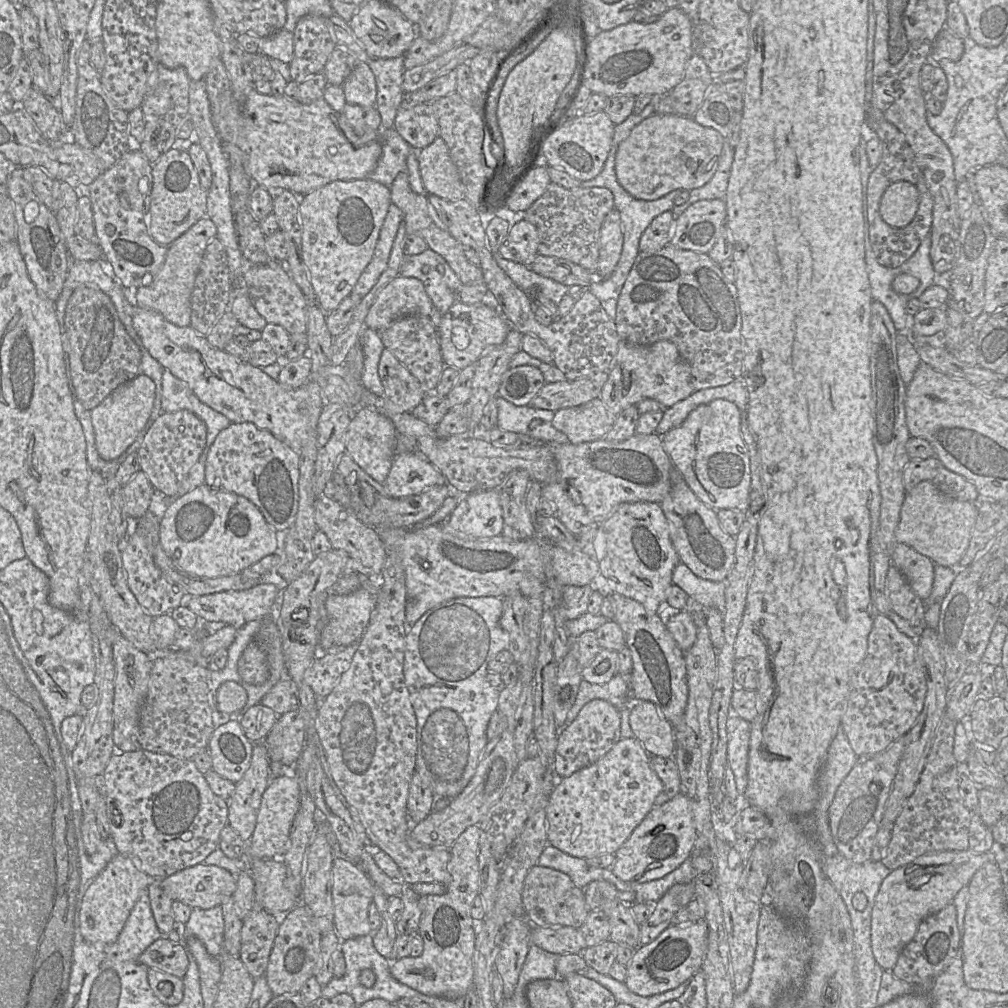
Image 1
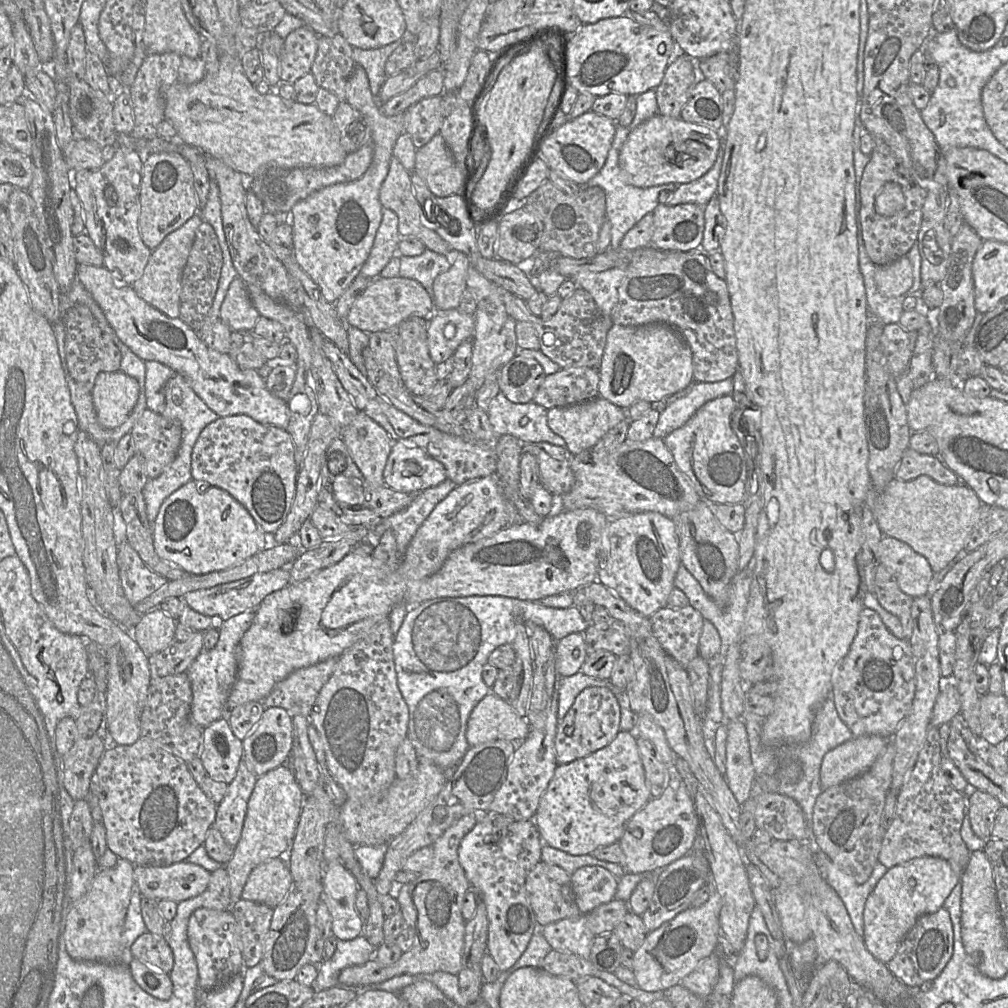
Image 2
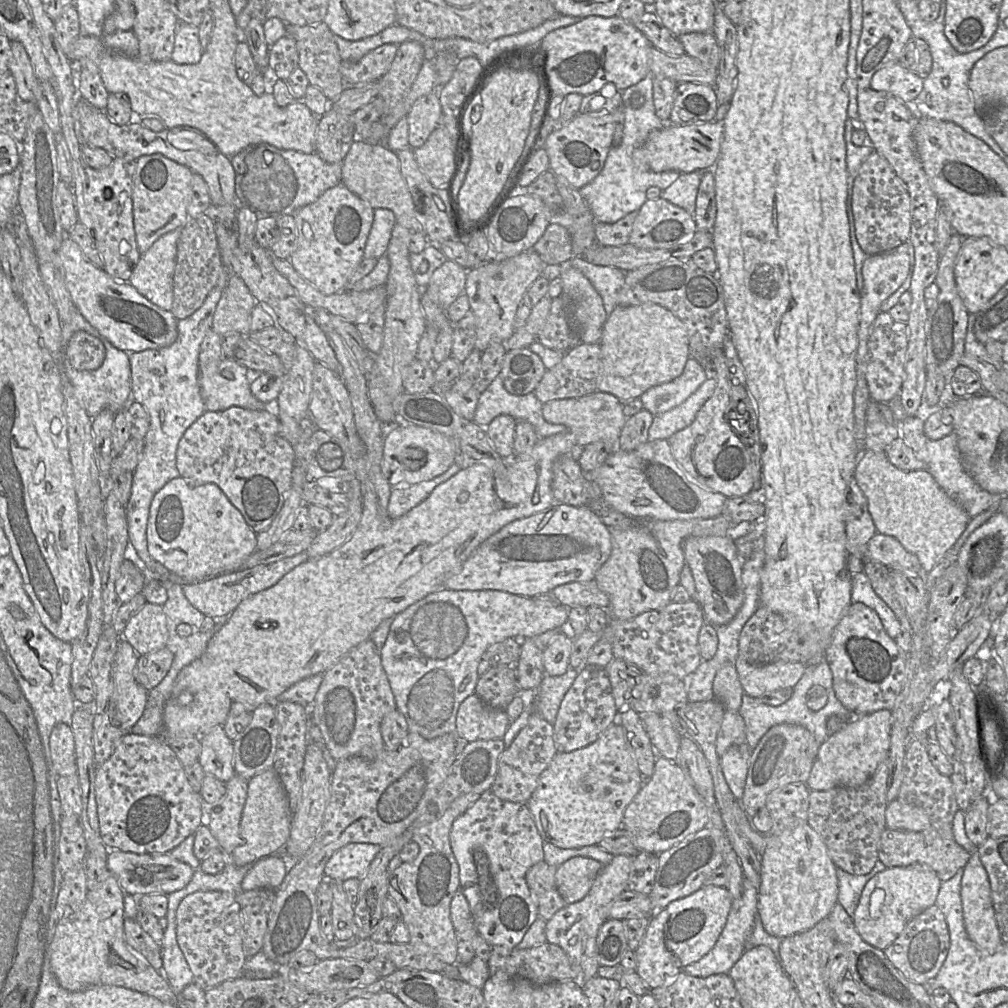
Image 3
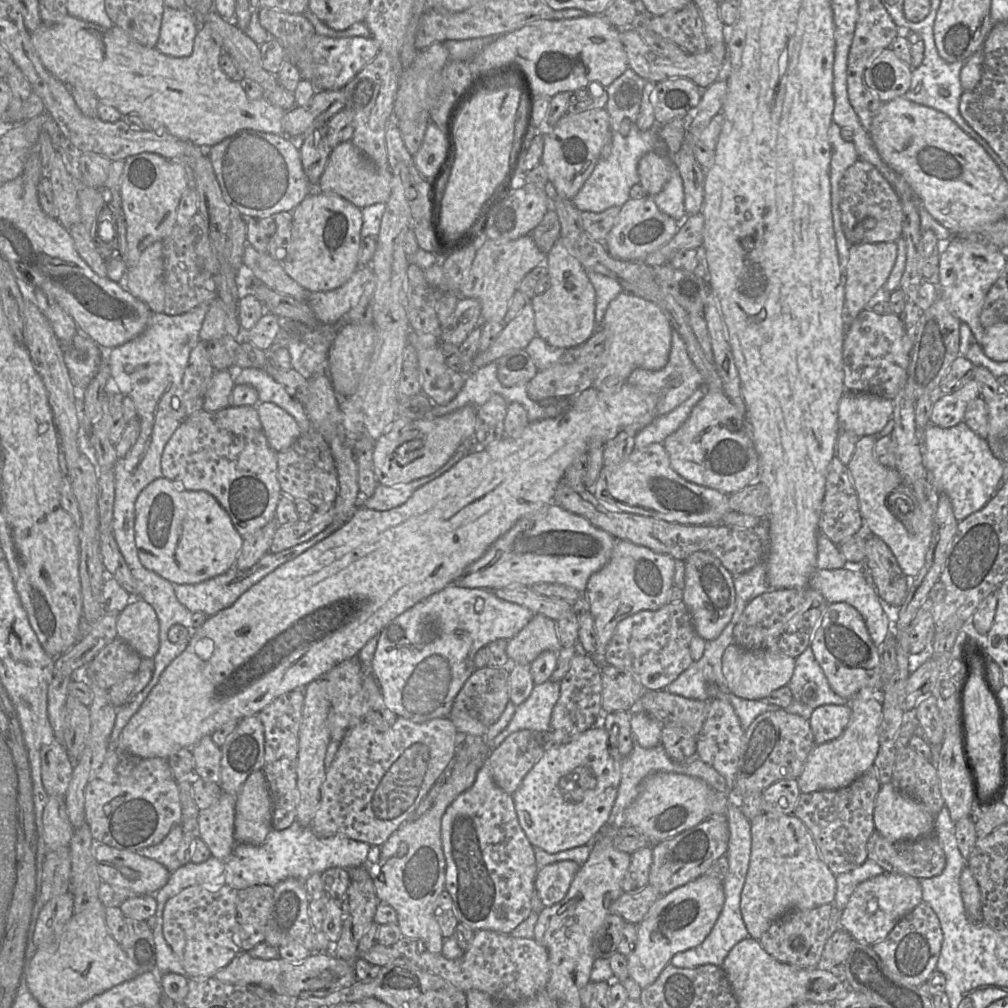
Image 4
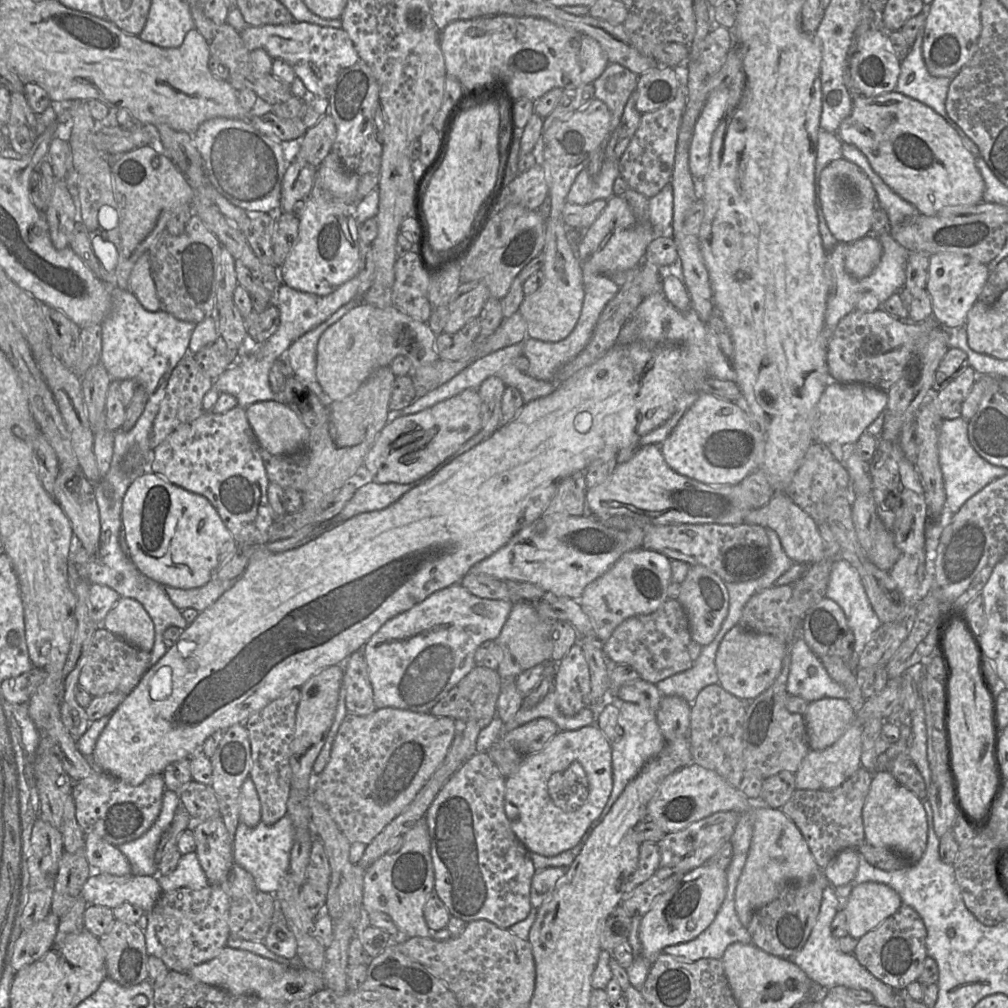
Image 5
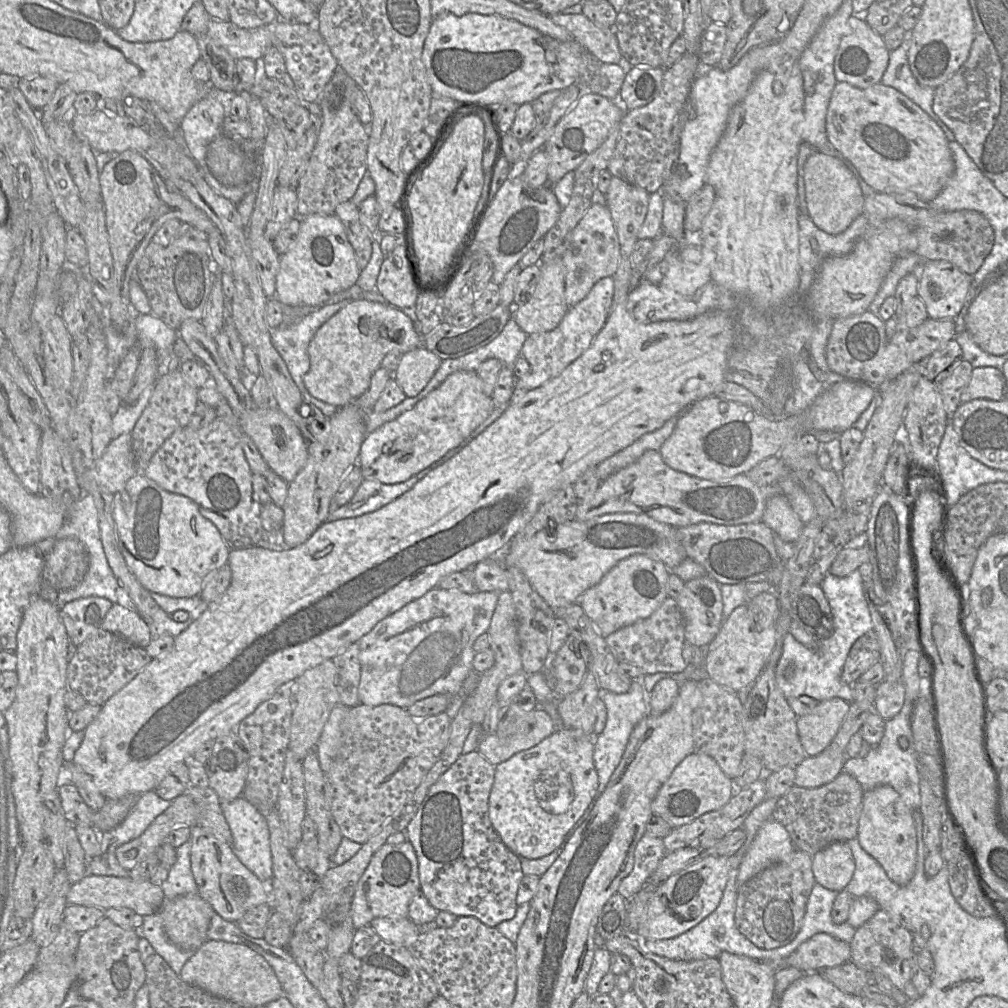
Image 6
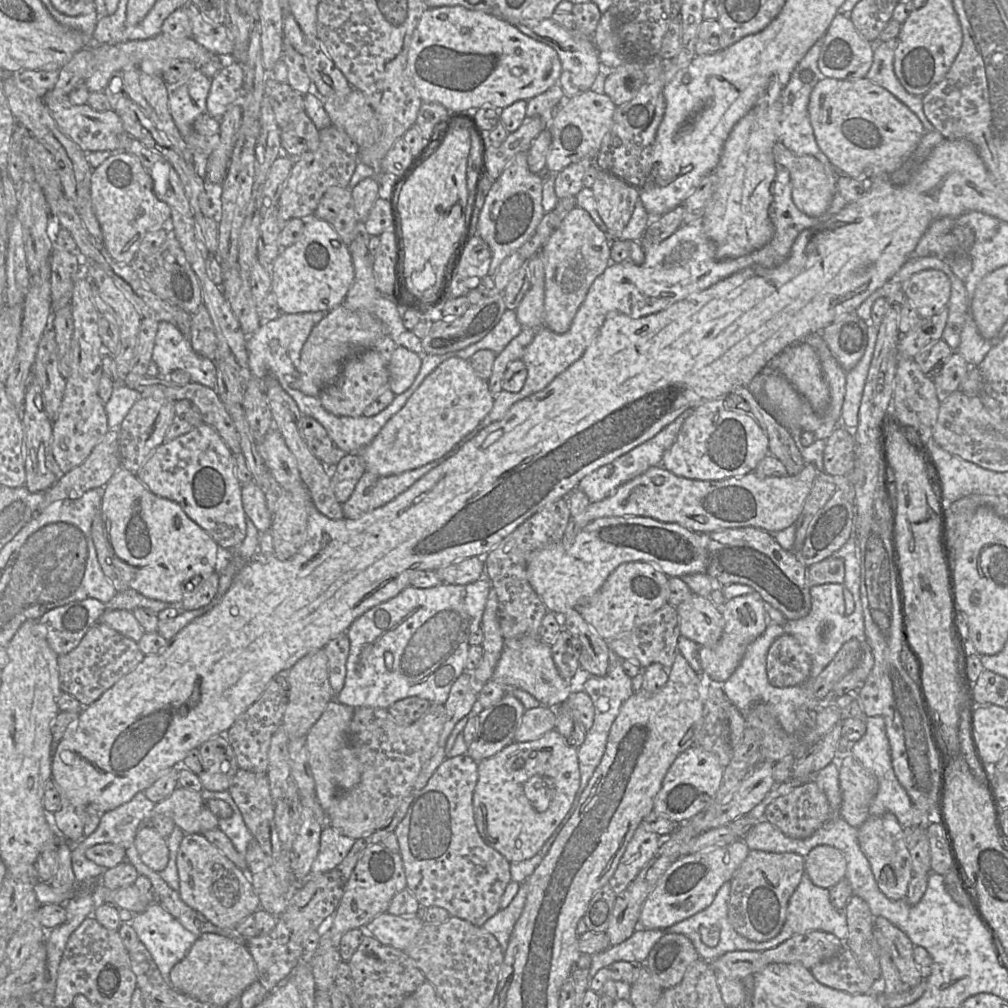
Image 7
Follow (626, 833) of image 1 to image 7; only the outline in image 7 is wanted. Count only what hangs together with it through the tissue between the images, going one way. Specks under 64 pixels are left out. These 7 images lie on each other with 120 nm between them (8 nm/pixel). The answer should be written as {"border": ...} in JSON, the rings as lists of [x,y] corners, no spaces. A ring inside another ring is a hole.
{"border":[[[556,730],[528,742],[513,742],[492,757],[478,762],[478,780],[473,792],[475,823],[487,845],[510,863],[539,854],[570,811],[580,787],[578,748],[571,747]]]}

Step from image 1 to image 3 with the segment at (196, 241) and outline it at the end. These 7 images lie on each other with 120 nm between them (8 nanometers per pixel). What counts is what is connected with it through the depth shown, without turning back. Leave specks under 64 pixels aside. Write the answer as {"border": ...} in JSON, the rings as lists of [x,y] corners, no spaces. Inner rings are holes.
{"border":[[[182,227],[161,236],[141,255],[129,283],[157,307],[171,311],[177,243]]]}

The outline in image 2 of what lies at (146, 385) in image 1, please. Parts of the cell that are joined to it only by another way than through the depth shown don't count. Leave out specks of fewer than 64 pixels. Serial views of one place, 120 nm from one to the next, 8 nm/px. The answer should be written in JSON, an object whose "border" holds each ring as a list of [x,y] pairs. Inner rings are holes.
{"border":[[[120,371],[100,372],[92,389],[98,423],[107,429],[120,426],[131,413],[139,393],[135,378]]]}

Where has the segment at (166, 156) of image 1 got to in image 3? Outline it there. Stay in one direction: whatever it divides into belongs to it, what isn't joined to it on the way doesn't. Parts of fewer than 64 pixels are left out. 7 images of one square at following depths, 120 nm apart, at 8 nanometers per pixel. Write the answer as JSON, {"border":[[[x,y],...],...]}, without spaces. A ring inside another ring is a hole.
{"border":[[[144,155],[136,159],[132,179],[133,223],[138,250],[145,253],[161,236],[182,227],[189,219],[187,207],[191,199],[193,172],[186,166],[161,155]]]}

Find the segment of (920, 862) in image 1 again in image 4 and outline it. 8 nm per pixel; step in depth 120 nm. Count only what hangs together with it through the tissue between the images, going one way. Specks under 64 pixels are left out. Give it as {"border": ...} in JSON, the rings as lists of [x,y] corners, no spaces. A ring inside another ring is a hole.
{"border":[[[884,872],[862,882],[856,887],[847,906],[841,913],[840,927],[846,929],[857,942],[873,945],[883,940],[894,926],[920,903],[922,903],[922,887],[918,878]]]}

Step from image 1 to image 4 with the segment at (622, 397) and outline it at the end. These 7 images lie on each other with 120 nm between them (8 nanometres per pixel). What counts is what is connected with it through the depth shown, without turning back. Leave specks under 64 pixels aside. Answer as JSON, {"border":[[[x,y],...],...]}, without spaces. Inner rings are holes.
{"border":[[[622,291],[610,302],[602,325],[598,326],[604,329],[606,342],[593,387],[599,388],[603,384],[607,387],[621,386],[637,368],[656,371],[667,364],[673,327],[655,303]]]}

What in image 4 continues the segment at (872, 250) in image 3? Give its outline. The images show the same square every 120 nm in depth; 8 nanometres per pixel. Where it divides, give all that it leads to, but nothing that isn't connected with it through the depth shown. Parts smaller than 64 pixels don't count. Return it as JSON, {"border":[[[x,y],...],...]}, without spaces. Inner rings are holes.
{"border":[[[857,160],[840,182],[841,221],[851,244],[896,242],[902,237],[904,213],[900,197],[889,181],[871,163]]]}

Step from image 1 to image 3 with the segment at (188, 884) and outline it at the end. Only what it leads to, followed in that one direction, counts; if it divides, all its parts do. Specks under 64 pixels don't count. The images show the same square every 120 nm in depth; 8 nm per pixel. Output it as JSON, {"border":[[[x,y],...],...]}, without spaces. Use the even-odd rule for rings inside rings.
{"border":[[[109,850],[107,868],[114,875],[122,890],[127,895],[142,896],[147,894],[169,895],[184,888],[191,880],[194,869],[180,862],[169,854],[136,854],[119,850]]]}

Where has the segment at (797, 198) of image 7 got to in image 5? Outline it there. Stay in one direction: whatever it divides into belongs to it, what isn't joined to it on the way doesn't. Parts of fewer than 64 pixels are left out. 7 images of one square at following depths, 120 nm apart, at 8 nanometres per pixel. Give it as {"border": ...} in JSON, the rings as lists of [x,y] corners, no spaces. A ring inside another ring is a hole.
{"border":[[[845,158],[831,161],[819,176],[816,207],[820,208],[826,224],[839,243],[850,244],[871,235],[877,195],[867,175]]]}

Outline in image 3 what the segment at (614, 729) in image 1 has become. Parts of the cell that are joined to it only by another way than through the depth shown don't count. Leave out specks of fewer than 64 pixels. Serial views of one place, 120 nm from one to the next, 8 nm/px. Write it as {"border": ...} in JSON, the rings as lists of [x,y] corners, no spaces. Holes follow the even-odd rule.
{"border":[[[586,665],[578,674],[565,694],[554,723],[554,741],[558,752],[572,752],[583,748],[598,739],[598,737],[616,722],[616,715],[620,713],[615,706],[610,680],[604,668]]]}

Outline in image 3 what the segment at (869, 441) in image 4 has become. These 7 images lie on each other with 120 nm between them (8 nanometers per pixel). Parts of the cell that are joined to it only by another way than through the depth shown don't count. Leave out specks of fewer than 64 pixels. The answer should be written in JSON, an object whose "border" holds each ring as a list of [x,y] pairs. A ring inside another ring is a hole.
{"border":[[[864,449],[854,472],[867,498],[877,532],[896,538],[920,561],[923,573],[930,572],[963,534],[970,521],[964,508],[948,496],[926,470],[903,471],[889,461],[885,451]]]}

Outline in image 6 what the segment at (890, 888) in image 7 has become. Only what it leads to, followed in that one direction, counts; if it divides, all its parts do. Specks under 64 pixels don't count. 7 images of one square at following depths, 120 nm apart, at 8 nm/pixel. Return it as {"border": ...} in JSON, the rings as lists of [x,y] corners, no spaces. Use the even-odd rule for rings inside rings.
{"border":[[[888,785],[865,791],[858,823],[861,847],[885,870],[895,884],[903,886],[913,878],[917,861],[917,836],[913,811]]]}

